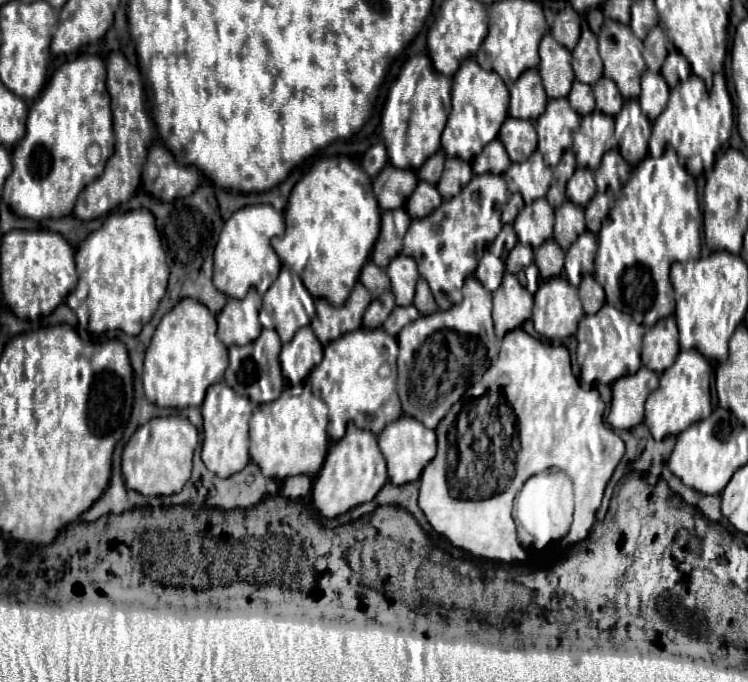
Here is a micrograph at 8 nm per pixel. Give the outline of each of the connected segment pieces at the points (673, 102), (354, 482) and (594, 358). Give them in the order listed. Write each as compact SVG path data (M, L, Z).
M722 74L714 76L714 84L708 90L704 80L698 76L690 76L680 86L670 89L668 86L668 102L666 110L653 122L650 138L650 156L660 157L667 148L676 151L680 164L692 174L700 176L704 170L712 170L716 154L732 132L732 99Z
M350 424L346 430L346 436L340 442L334 442L324 468L314 480L314 506L320 510L326 518L336 518L340 514L346 514L350 508L374 500L374 496L382 490L382 486L388 482L386 474L386 462L378 448L376 434L370 430L360 430L358 426Z
M604 304L596 314L584 316L580 320L576 340L578 340L578 364L582 368L582 380L586 384L600 382L612 384L622 376L630 376L640 368L640 350L644 338L644 326L632 320L632 316Z

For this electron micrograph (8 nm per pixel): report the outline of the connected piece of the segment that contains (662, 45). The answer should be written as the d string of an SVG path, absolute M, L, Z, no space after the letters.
M660 26L654 27L654 30L646 36L642 56L644 56L648 70L660 72L660 66L664 64L664 60L669 53L669 44L670 41Z

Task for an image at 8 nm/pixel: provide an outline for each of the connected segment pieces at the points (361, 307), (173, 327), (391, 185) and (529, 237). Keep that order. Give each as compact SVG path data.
M360 282L352 290L352 296L346 300L346 304L340 308L328 304L324 298L316 298L316 316L312 318L310 326L316 332L318 340L326 346L342 334L362 328L362 316L370 302L372 296Z
M180 300L158 324L144 358L144 394L162 408L188 408L204 402L210 384L224 378L228 350L216 338L216 316L198 300Z
M388 164L374 180L374 194L382 210L394 210L406 204L417 184L418 178L412 170L394 168Z
M540 198L516 216L514 230L524 246L538 248L544 240L552 236L554 221L554 208L548 204L546 198Z

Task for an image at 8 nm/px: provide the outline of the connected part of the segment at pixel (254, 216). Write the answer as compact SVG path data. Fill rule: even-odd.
M270 204L244 206L234 212L224 222L218 244L214 248L214 286L230 298L244 298L252 286L264 294L280 272L280 258L270 246L270 240L276 234L284 234L284 216Z

